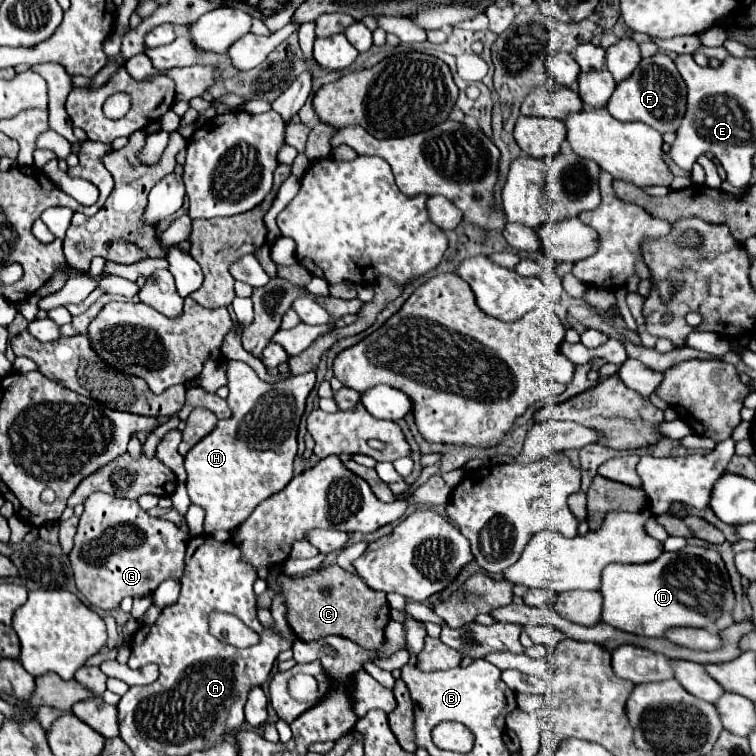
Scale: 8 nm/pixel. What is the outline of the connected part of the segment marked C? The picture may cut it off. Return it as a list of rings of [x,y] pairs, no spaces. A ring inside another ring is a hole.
[[[331,565],[331,567],[325,567],[309,577],[287,577],[287,575],[281,575],[279,577],[279,587],[285,591],[285,597],[287,597],[287,603],[289,603],[289,623],[295,631],[295,635],[301,639],[301,641],[317,641],[325,635],[345,635],[353,641],[357,641],[359,645],[363,647],[369,647],[369,649],[379,649],[381,643],[383,643],[383,629],[385,625],[389,623],[389,605],[387,605],[387,599],[385,599],[385,593],[383,591],[373,591],[369,589],[359,577],[351,575],[349,571],[341,569],[339,565]]]

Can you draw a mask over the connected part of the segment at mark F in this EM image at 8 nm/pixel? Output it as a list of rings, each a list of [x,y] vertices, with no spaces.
[[[657,53],[653,57],[641,59],[637,69],[621,81],[611,95],[607,103],[607,111],[619,119],[619,121],[641,121],[659,131],[665,133],[677,133],[687,109],[687,85],[683,77],[679,75],[673,59],[665,53]]]

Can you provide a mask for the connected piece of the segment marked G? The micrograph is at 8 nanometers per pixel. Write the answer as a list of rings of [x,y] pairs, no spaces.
[[[93,493],[85,501],[85,511],[79,519],[75,535],[75,547],[69,553],[77,589],[89,599],[91,605],[101,607],[105,611],[117,609],[123,597],[147,597],[165,579],[179,581],[185,575],[185,541],[189,541],[189,535],[185,531],[181,531],[167,519],[151,517],[137,505],[137,501],[119,499],[105,493]]]

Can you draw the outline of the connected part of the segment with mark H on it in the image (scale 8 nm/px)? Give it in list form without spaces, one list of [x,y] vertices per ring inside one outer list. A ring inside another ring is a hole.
[[[229,361],[227,379],[227,405],[233,411],[233,415],[229,419],[221,419],[217,427],[185,455],[185,485],[189,499],[191,503],[207,511],[203,527],[205,535],[213,535],[215,531],[235,531],[263,499],[281,491],[293,479],[293,461],[297,457],[297,429],[305,411],[305,399],[316,384],[316,373],[310,371],[300,375],[289,375],[287,379],[281,379],[277,383],[267,383],[259,379],[247,363]]]

